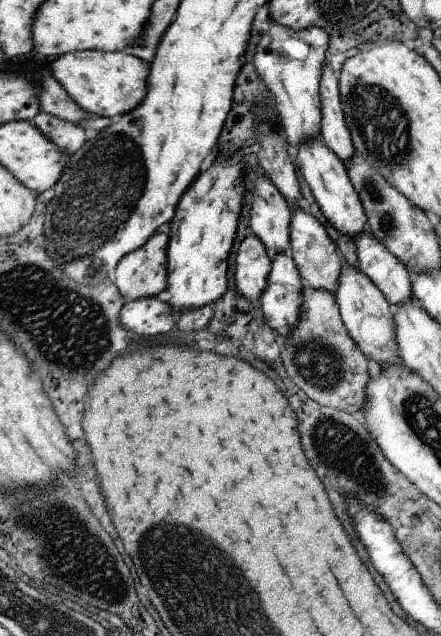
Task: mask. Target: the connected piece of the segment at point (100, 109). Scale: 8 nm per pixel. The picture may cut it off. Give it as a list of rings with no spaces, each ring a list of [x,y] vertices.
[[[82,50],[61,55],[51,65],[52,75],[71,98],[92,116],[110,118],[132,111],[146,97],[148,69],[135,55]]]

